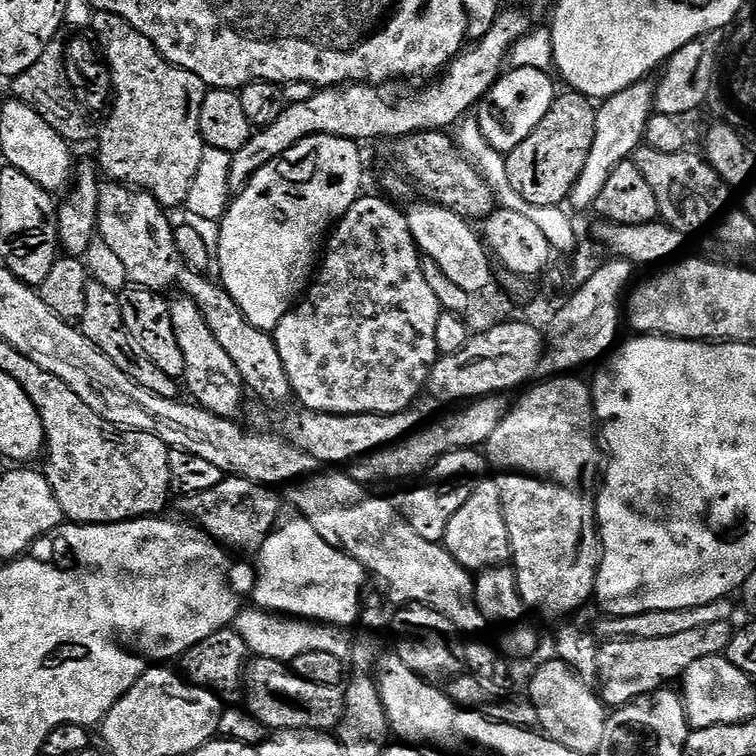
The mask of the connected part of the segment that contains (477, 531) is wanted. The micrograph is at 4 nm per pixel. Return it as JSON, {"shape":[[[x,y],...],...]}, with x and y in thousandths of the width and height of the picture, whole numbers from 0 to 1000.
{"shape":[[[642,632],[616,659],[616,669],[595,685],[595,696],[590,696],[590,706],[585,716],[587,726],[614,751],[626,759],[634,759],[642,751],[667,749],[677,739],[677,713],[675,701],[669,701],[669,685],[664,675],[664,653],[659,648],[655,634]]]}

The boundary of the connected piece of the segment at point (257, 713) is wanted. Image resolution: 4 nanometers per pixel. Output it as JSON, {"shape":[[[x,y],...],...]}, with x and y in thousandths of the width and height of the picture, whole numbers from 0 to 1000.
{"shape":[[[341,868],[328,874],[323,885],[320,926],[331,944],[341,950],[357,966],[378,968],[427,968],[438,970],[450,962],[455,918],[442,907],[421,907],[394,897],[377,874],[358,873]]]}

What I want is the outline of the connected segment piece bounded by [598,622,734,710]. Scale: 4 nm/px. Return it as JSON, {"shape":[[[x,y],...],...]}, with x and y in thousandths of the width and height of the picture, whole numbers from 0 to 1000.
{"shape":[[[944,823],[919,833],[890,839],[888,844],[839,844],[837,847],[800,847],[791,865],[791,919],[806,938],[825,935],[836,926],[880,907],[889,907],[903,896],[918,876],[940,868],[956,868],[963,861],[971,831],[964,823]]]}

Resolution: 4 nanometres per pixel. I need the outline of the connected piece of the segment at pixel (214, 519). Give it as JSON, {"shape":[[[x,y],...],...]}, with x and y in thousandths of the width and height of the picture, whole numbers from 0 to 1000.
{"shape":[[[298,628],[288,638],[288,643],[278,648],[255,651],[245,655],[242,660],[238,667],[239,675],[245,677],[242,681],[261,698],[275,705],[287,720],[295,720],[312,733],[343,731],[373,683],[373,661],[361,647],[351,640],[331,638],[319,630]]]}

